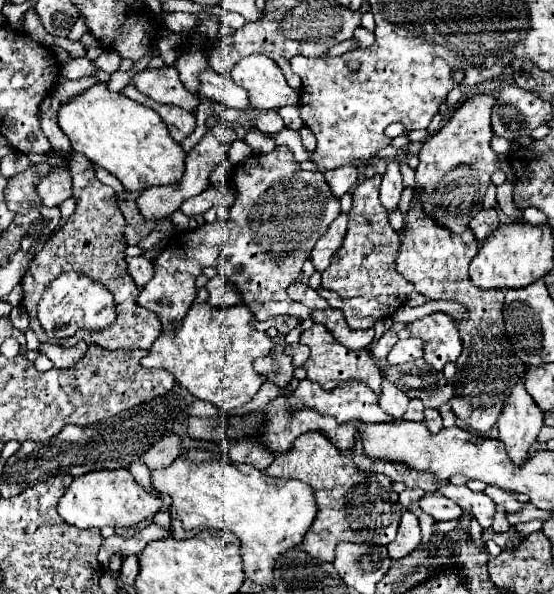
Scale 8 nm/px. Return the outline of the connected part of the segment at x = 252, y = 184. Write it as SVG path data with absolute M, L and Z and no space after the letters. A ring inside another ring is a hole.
M275 147L271 153L247 157L235 169L233 181L237 195L229 221L177 233L153 261L155 277L141 289L137 305L153 311L163 331L181 325L185 311L191 309L197 297L195 279L205 267L217 267L221 276L235 283L243 304L259 321L275 315L295 315L303 321L311 315L305 305L289 299L287 287L299 279L311 249L341 213L339 197L333 195L323 173L303 171L289 147Z

